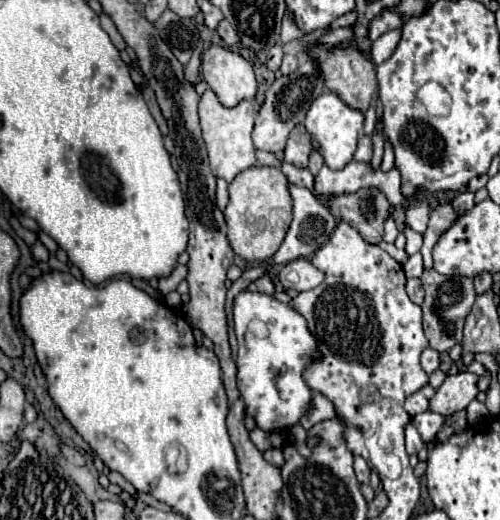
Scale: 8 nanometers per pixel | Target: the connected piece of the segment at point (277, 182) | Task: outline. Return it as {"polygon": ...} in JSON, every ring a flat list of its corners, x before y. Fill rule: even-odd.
{"polygon":[[249,167,245,171,241,171,241,175,237,175,237,179,233,179,229,183,229,203,225,207,225,221,227,221,227,239,231,243,231,249,235,251,235,255,239,255,241,259,249,261,249,263,259,263,259,261,267,261,273,257,273,253,279,249,289,223,291,223,291,195,287,191,287,179,283,175,281,169,277,167]]}

